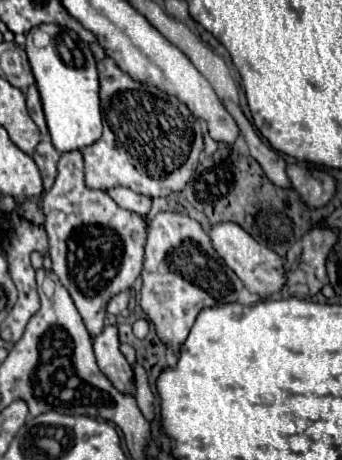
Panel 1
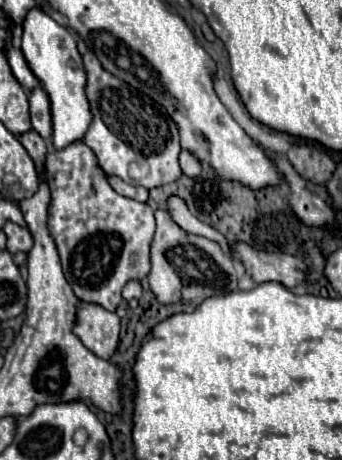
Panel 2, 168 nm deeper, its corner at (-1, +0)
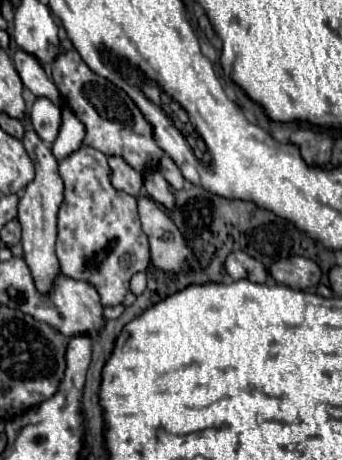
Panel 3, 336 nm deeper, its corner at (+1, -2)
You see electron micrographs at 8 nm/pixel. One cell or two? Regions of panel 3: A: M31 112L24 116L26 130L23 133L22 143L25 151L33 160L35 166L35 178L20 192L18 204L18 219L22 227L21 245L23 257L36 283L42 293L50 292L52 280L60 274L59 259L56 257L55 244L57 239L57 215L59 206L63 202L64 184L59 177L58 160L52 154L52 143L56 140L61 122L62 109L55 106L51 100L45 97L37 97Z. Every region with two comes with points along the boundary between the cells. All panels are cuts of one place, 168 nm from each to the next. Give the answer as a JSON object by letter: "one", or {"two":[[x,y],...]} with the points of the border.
{"A":{"two":[[27,114],[29,125],[50,146]]}}

